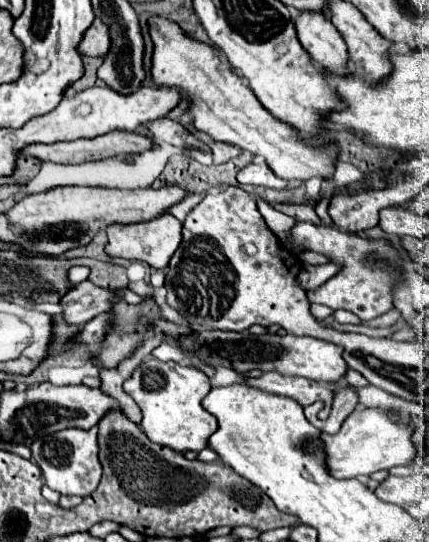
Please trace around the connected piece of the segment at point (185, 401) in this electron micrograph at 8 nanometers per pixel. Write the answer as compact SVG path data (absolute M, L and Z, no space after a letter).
M146 360L138 370L134 370L134 374L124 382L124 392L130 394L134 398L134 402L140 406L144 418L142 418L142 430L144 434L162 446L168 446L176 452L200 452L204 448L208 448L208 438L216 432L216 418L212 414L208 414L206 410L200 408L200 394L206 394L206 390L210 390L210 380L208 376L194 368L194 366L182 366L178 362L160 362L160 360Z

